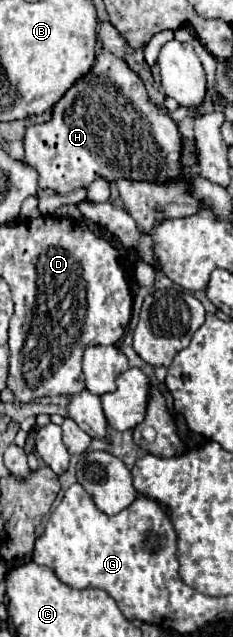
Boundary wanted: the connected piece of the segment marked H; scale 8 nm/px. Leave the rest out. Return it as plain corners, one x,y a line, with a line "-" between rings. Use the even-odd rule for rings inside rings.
101,48
95,56
91,70
79,78
63,98
53,106
49,122
33,124
25,132
25,164
39,174
39,188
53,190
55,194
71,194
77,188
87,188
93,180
103,178
115,182
119,178
167,184
183,174
181,166
181,134
171,120
165,106
157,106
149,100
149,92
141,78
129,68
129,64
107,48

